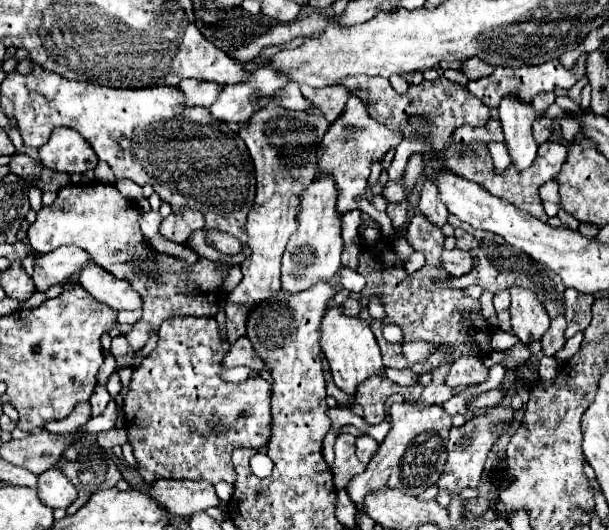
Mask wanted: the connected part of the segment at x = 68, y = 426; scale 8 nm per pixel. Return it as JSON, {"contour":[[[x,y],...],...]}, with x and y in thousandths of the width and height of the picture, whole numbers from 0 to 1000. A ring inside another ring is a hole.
{"contour":[[[128,764],[112,791],[82,794],[72,802],[72,809],[79,809],[82,817],[112,821],[112,817],[125,817],[144,791],[148,791],[148,764]]]}

